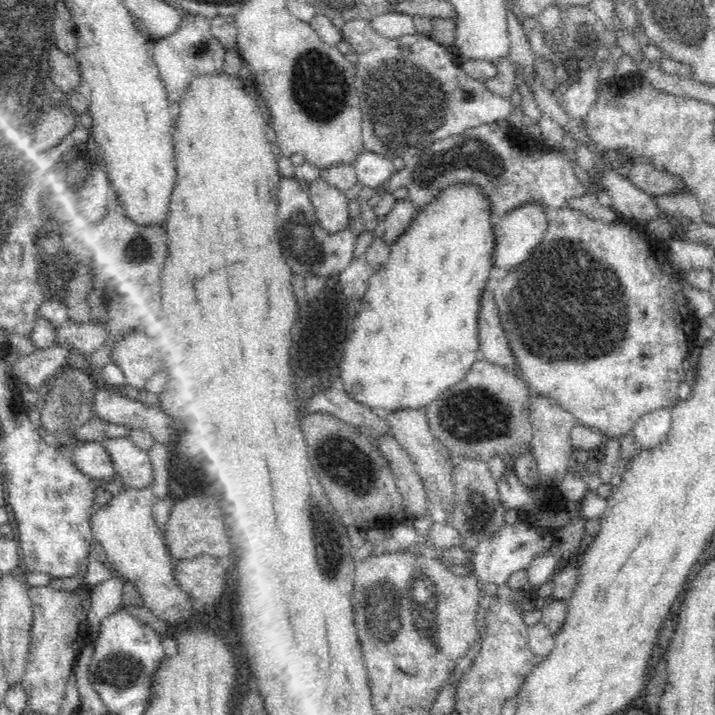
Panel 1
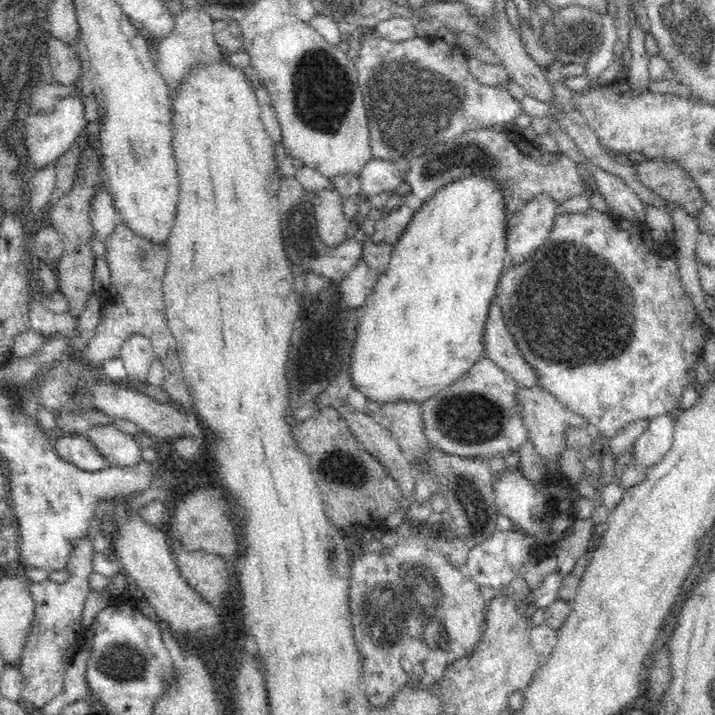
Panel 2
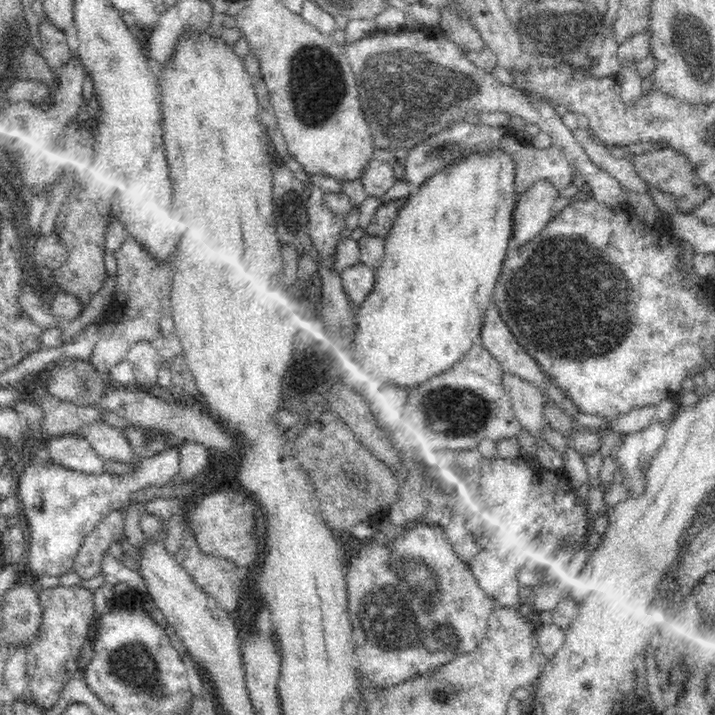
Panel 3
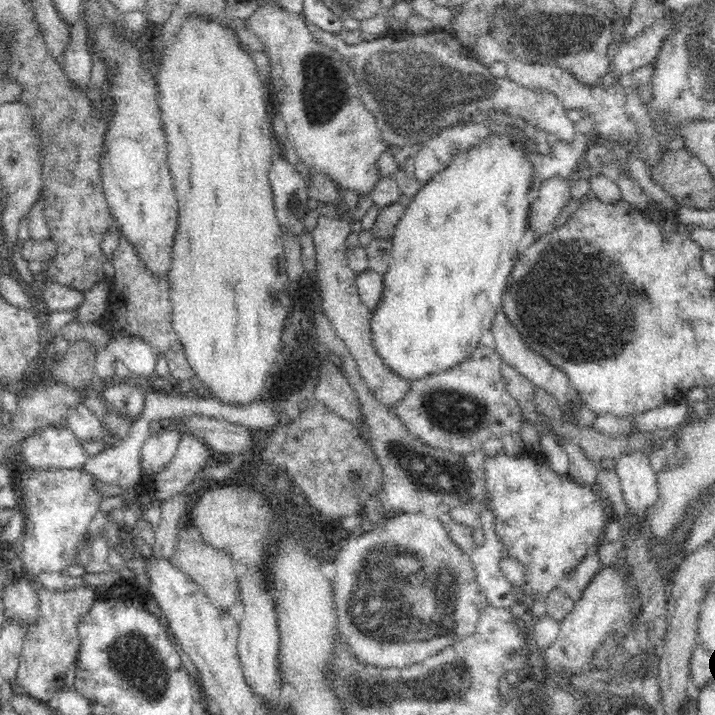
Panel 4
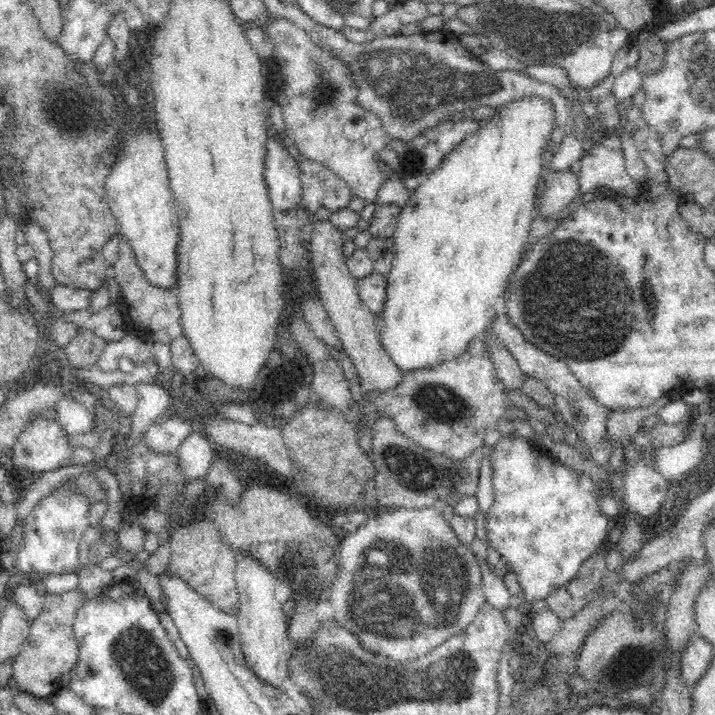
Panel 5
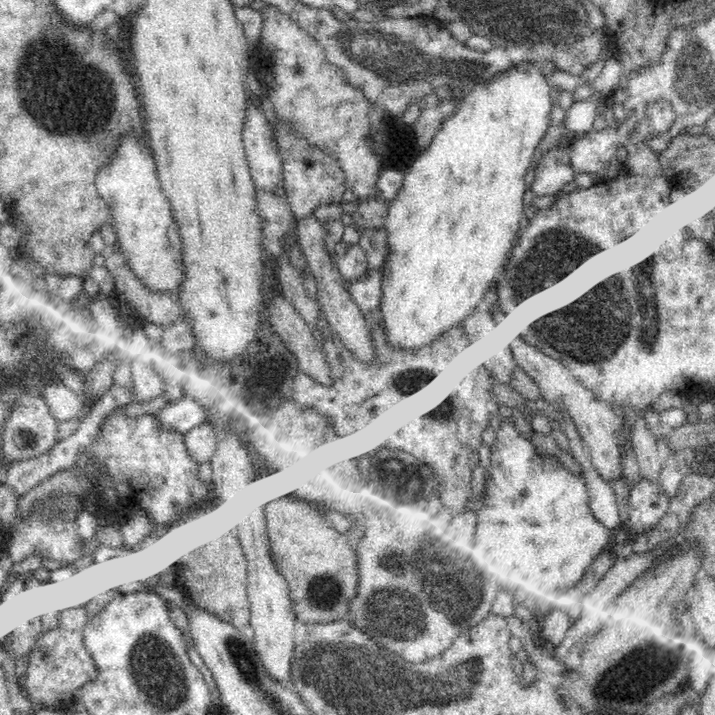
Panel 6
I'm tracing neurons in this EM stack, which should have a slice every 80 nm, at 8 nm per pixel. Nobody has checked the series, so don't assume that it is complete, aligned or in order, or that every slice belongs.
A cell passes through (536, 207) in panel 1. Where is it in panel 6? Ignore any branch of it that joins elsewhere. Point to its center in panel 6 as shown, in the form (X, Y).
(554, 172)

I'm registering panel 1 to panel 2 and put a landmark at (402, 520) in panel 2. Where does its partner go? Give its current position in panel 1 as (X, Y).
(399, 515)

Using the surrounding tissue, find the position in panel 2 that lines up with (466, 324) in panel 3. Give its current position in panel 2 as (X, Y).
(472, 329)

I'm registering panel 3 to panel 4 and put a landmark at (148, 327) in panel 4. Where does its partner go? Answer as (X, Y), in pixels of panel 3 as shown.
(154, 332)

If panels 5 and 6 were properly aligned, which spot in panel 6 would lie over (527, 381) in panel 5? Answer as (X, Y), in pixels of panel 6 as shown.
(526, 387)

